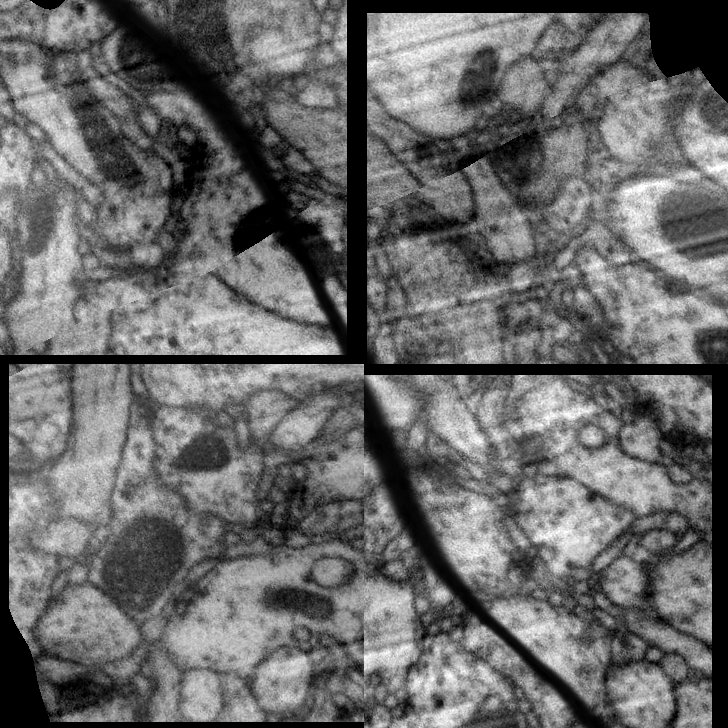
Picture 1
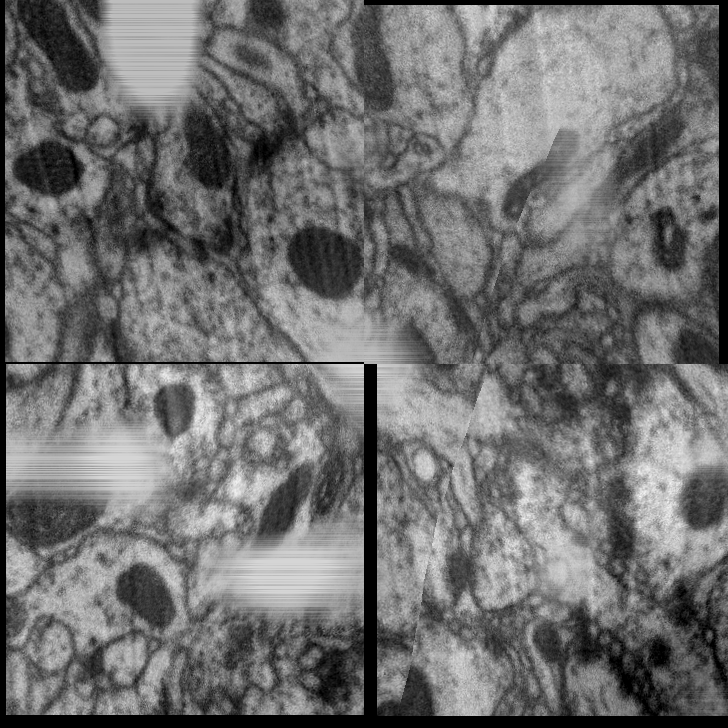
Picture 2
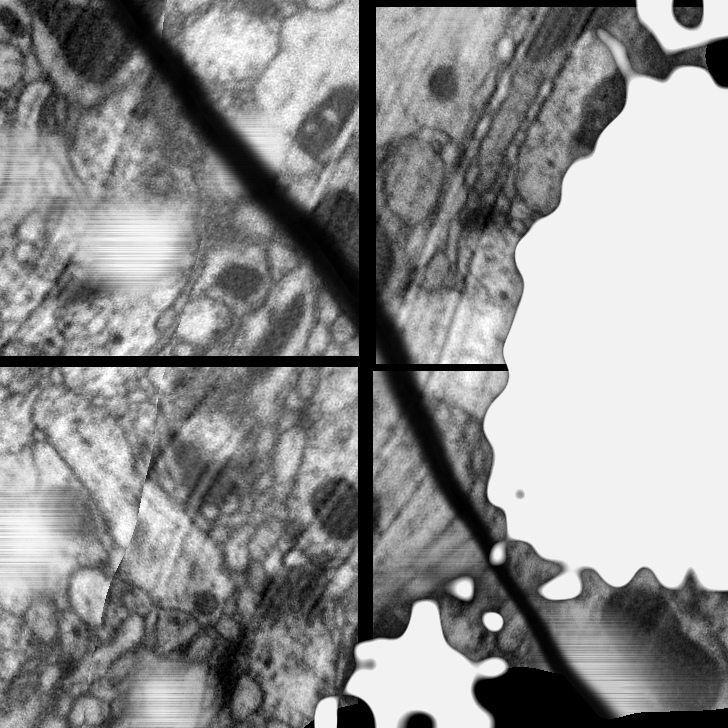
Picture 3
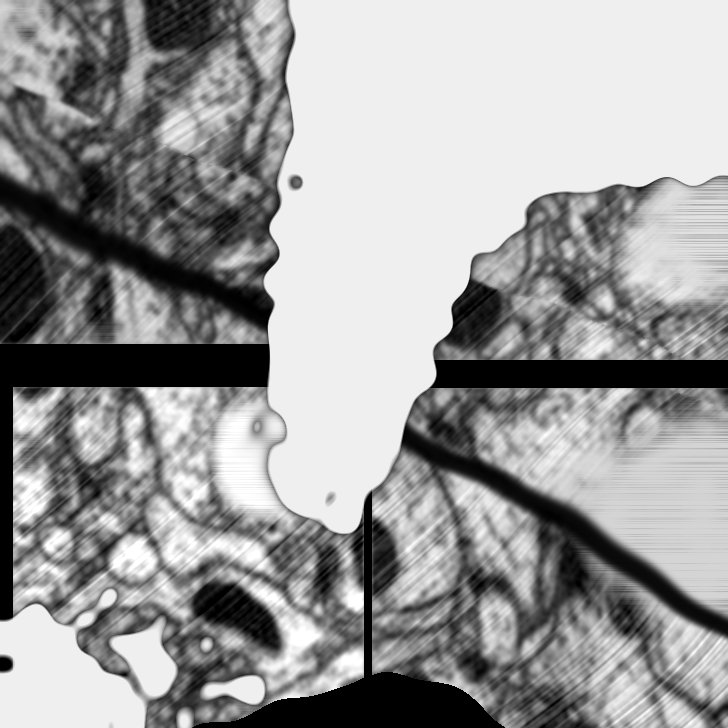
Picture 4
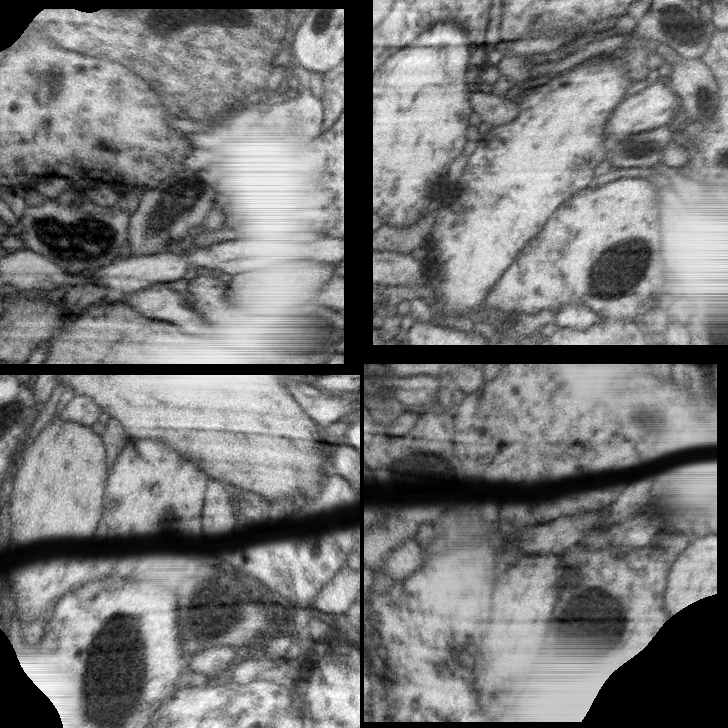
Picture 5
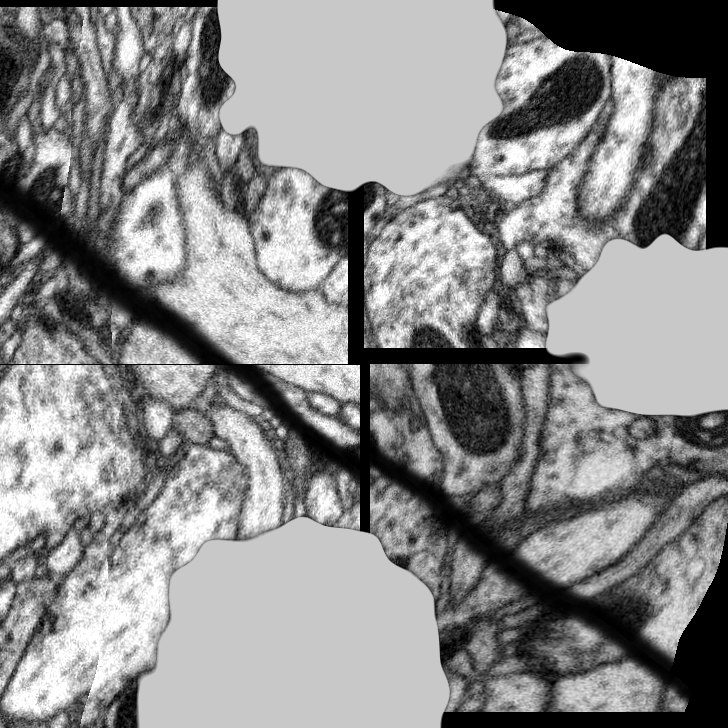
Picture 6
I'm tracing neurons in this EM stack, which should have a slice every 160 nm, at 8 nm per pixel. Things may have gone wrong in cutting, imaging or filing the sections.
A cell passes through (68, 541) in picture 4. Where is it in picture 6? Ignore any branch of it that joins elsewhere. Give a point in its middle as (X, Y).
(511, 695)

